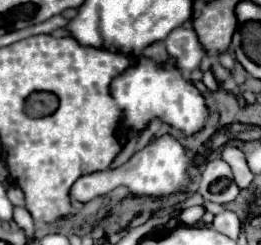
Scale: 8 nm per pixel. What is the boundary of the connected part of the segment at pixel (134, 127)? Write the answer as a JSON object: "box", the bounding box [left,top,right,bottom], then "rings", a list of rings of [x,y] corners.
{"box":[111,59,207,135],"rings":[[[137,59],[123,75],[113,79],[111,95],[123,107],[123,123],[127,133],[145,129],[151,119],[161,117],[165,123],[181,129],[185,135],[193,135],[201,131],[207,121],[205,99],[199,95],[197,87],[181,77],[171,59],[165,65],[157,65],[149,59]]]}

